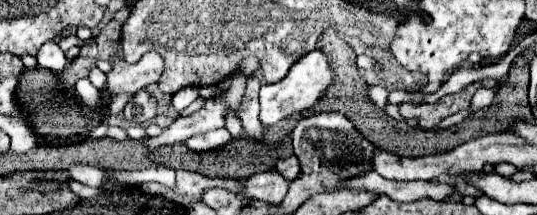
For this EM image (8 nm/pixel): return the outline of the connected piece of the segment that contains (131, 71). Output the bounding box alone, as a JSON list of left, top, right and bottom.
[108,50,164,96]

